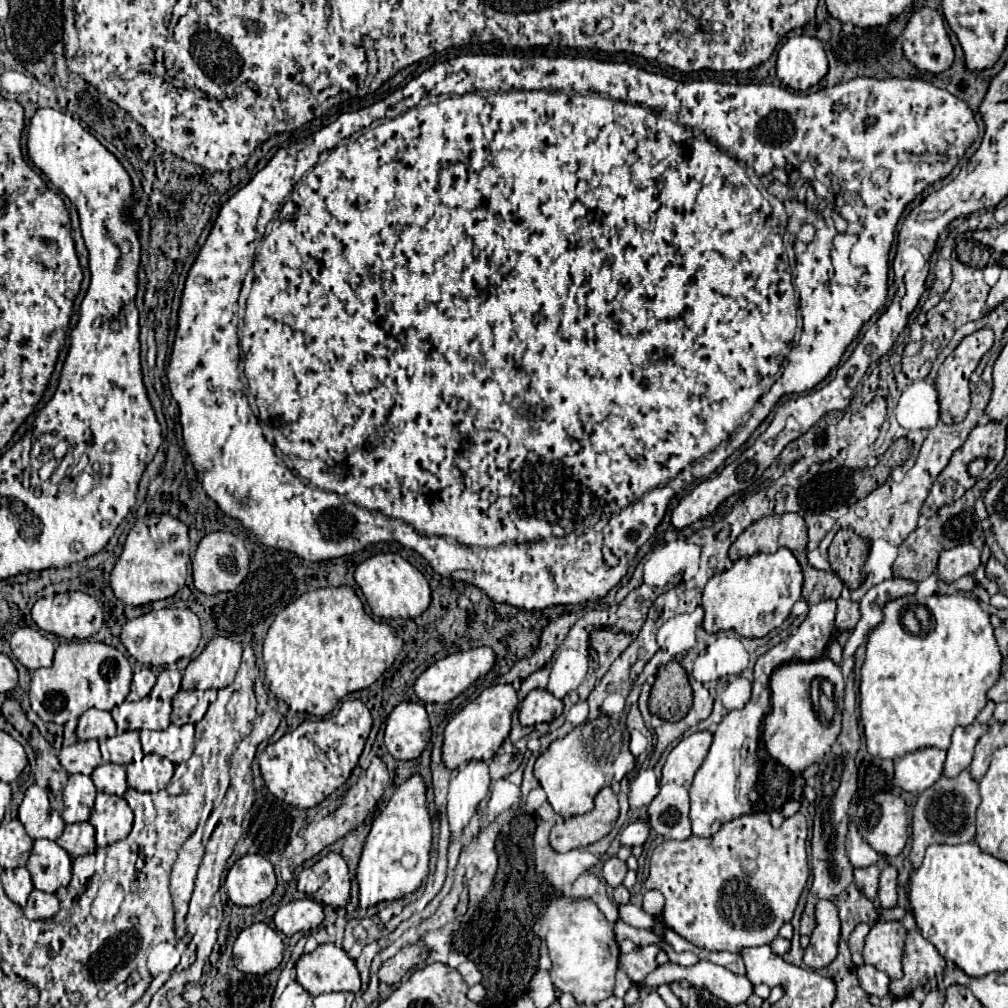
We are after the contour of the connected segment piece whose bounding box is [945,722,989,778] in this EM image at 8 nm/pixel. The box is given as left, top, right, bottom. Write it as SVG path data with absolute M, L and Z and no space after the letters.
M973 722L971 726L957 728L953 732L953 742L947 750L947 760L945 760L945 776L955 778L959 772L967 770L973 760L973 748L979 742L979 736L987 732L987 724Z

